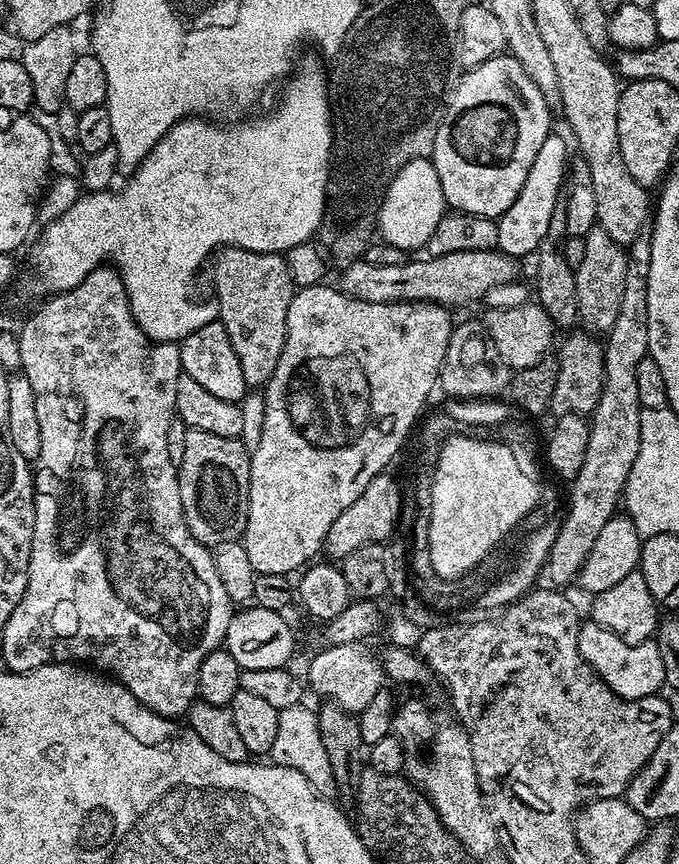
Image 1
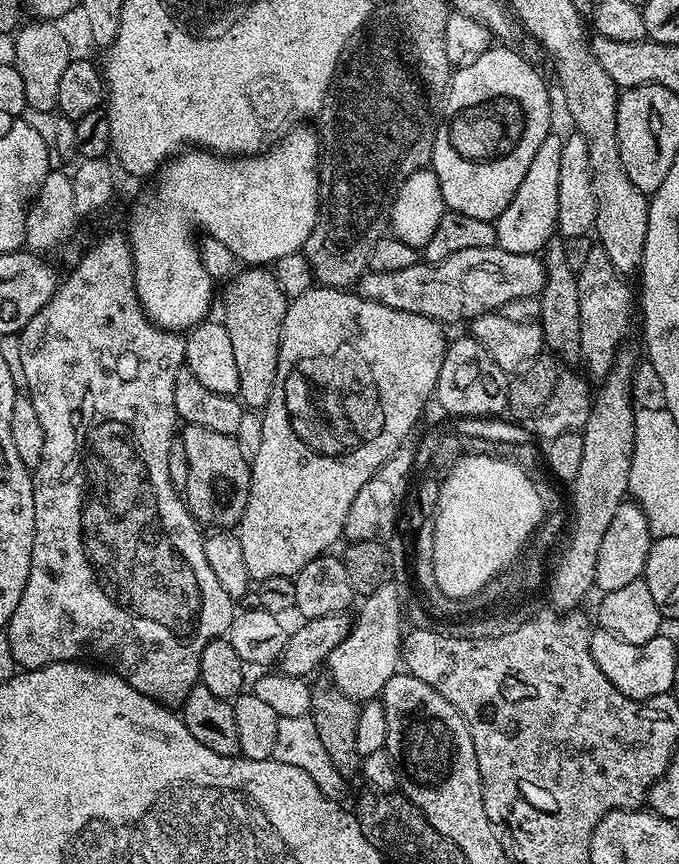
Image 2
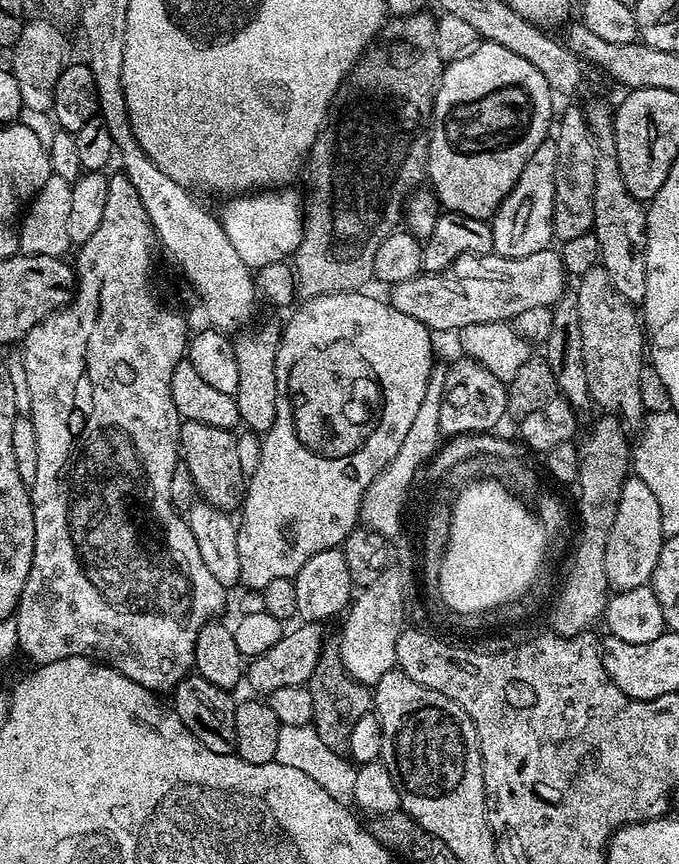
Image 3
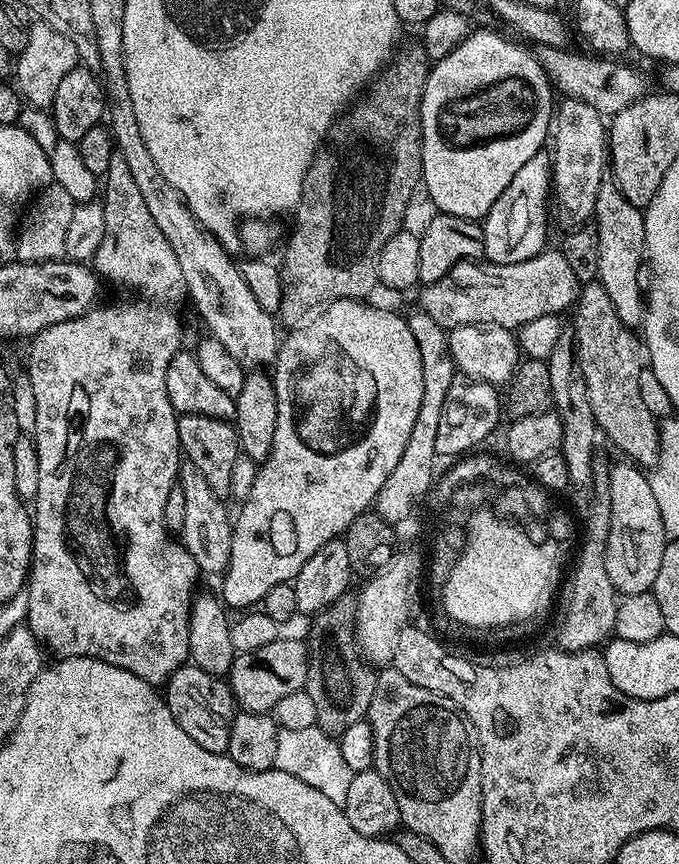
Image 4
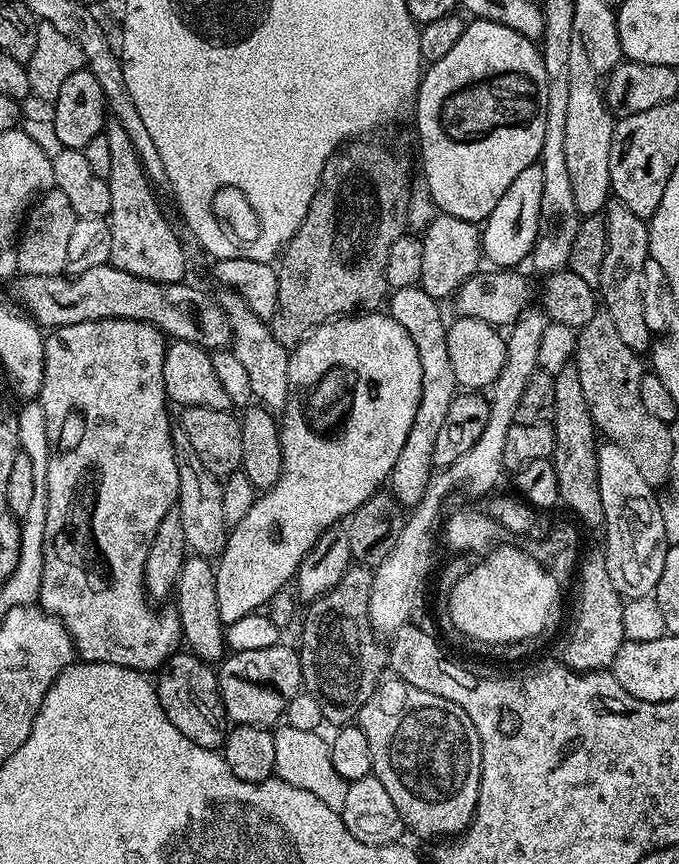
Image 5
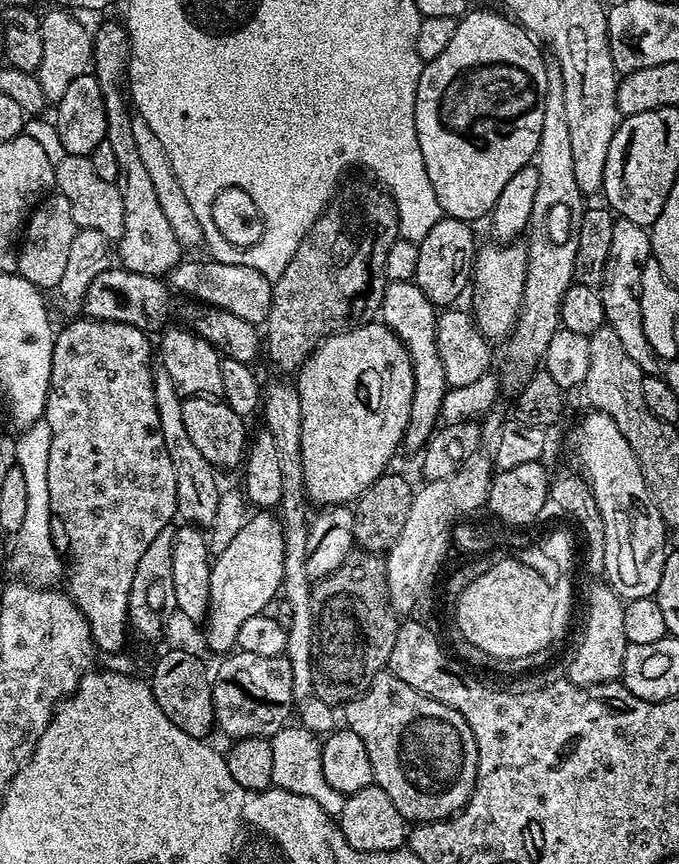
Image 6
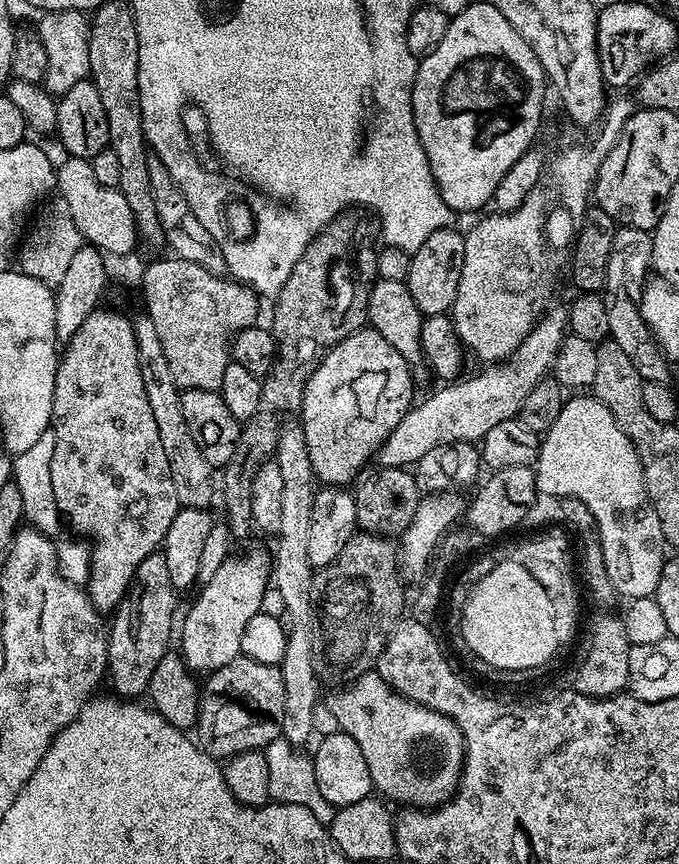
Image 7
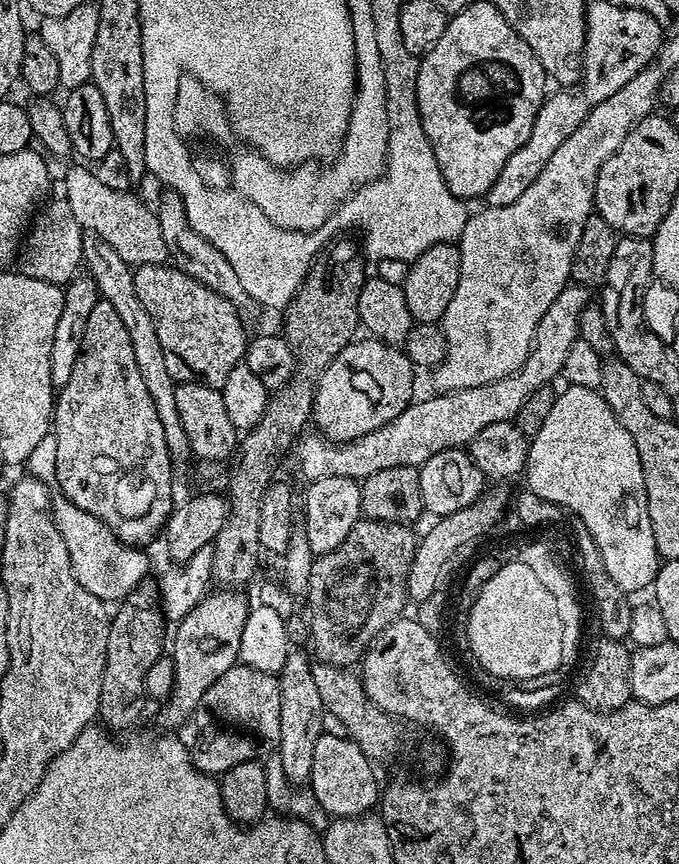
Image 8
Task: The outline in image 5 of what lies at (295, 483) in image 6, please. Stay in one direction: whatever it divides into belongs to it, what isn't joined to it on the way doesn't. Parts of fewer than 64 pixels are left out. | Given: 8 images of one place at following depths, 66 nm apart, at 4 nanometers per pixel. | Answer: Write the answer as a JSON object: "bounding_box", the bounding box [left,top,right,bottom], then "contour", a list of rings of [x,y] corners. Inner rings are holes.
{"bounding_box":[222,294,289,414],"contour":[[[239,294],[228,295],[232,296],[223,297],[222,303],[232,327],[230,351],[236,355],[238,362],[242,362],[246,374],[250,374],[250,390],[259,405],[273,414],[283,413],[288,401],[289,349],[278,343],[271,327],[249,310],[248,304]]]}

